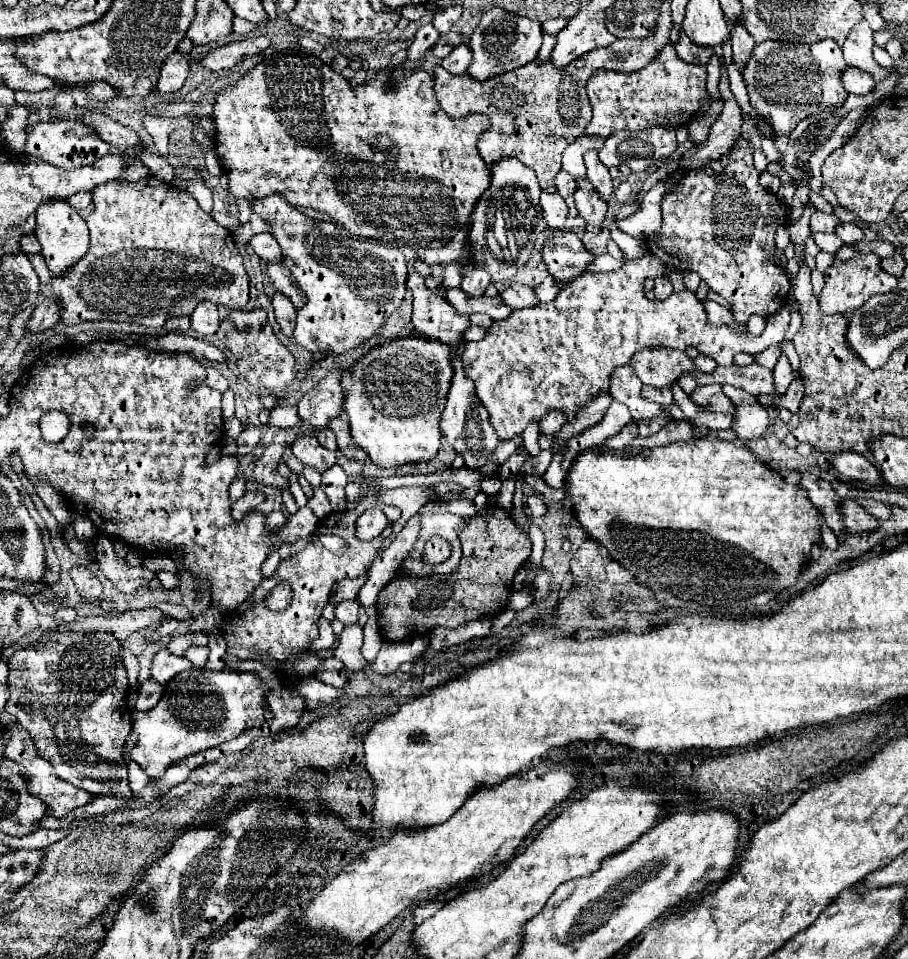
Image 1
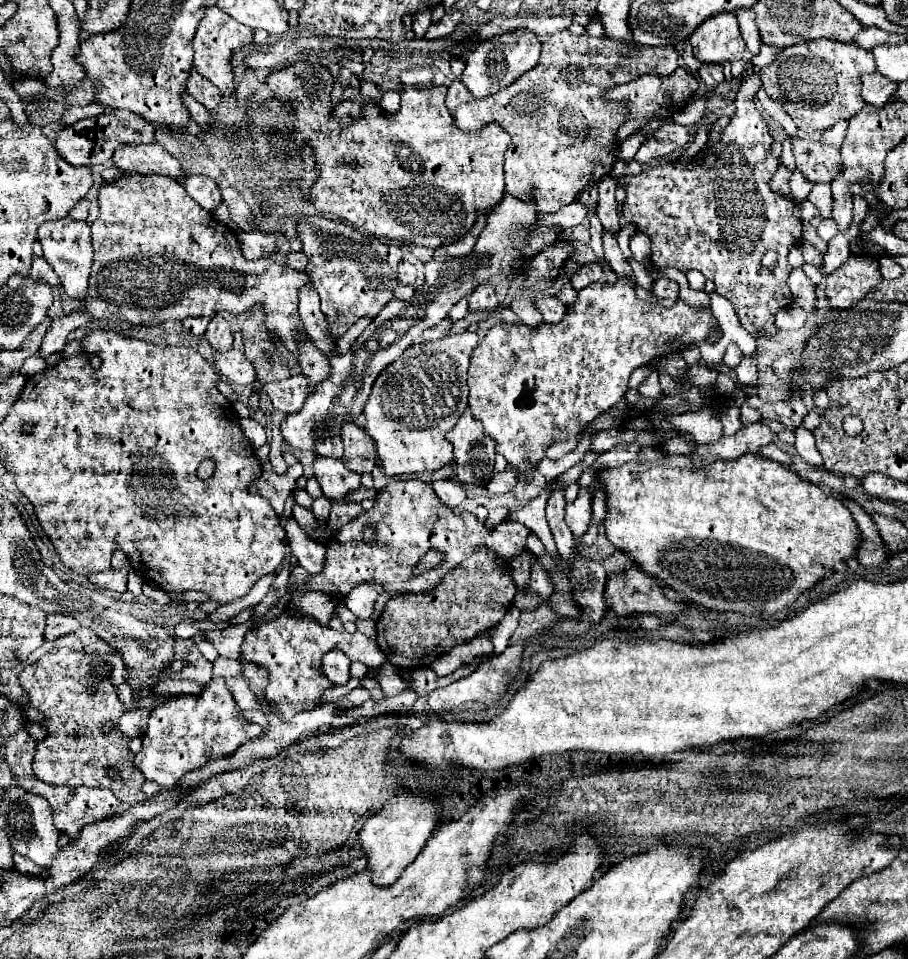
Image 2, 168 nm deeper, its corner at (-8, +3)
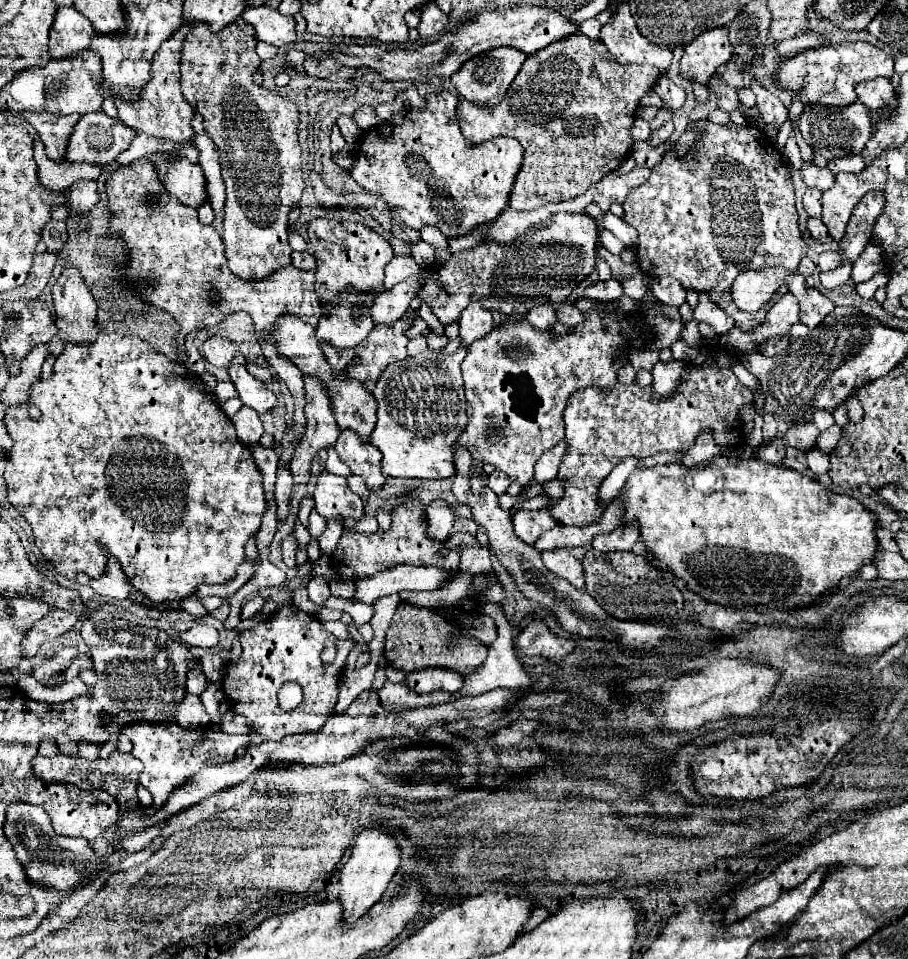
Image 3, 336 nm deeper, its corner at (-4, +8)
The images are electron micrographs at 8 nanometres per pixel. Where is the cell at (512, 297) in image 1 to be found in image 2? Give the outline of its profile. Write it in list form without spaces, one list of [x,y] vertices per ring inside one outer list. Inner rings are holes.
[[[541,295],[539,299],[535,299],[535,307],[543,315],[543,321],[547,323],[557,323],[565,315],[565,303],[553,295]]]

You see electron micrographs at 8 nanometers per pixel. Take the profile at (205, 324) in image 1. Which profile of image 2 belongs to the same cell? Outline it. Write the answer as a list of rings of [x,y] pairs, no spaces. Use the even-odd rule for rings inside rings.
[[[221,313],[213,315],[213,319],[209,321],[209,327],[205,331],[205,339],[209,341],[209,345],[215,349],[215,351],[227,351],[231,349],[233,345],[233,335],[231,335],[231,329],[229,329],[229,323],[227,319],[221,317]]]

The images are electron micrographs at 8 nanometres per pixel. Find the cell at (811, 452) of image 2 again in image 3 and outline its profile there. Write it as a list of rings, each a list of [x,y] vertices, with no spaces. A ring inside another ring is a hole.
[[[813,448],[813,450],[809,450],[805,456],[807,456],[807,464],[809,464],[811,474],[819,476],[819,474],[825,474],[825,472],[829,470],[829,456],[827,456],[825,452]]]

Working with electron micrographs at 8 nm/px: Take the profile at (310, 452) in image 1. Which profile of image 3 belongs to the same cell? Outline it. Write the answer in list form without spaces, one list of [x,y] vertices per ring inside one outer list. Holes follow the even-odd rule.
[[[327,470],[317,478],[315,484],[315,510],[325,520],[361,520],[365,514],[361,498],[349,490],[345,478],[335,476]]]

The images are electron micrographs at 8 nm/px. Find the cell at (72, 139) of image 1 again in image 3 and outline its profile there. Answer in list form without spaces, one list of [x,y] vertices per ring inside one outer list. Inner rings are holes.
[[[93,112],[81,116],[81,120],[75,124],[75,132],[67,146],[67,160],[77,164],[109,164],[117,154],[127,150],[131,140],[135,138],[135,132],[123,126],[121,122],[109,118],[105,112]]]

